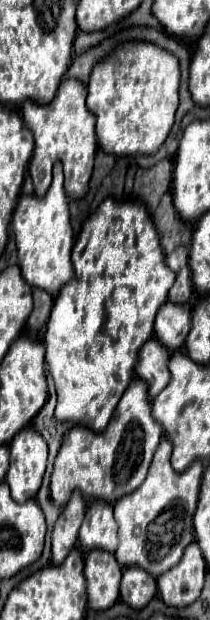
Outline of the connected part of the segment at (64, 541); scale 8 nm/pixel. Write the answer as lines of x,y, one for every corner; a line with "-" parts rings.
74,491
74,495
70,497
70,503
66,503
52,531
52,563
54,565
60,565
66,559
68,551
76,547
78,529
82,525
84,513
86,513
86,501
82,499
82,495
78,495
78,491

